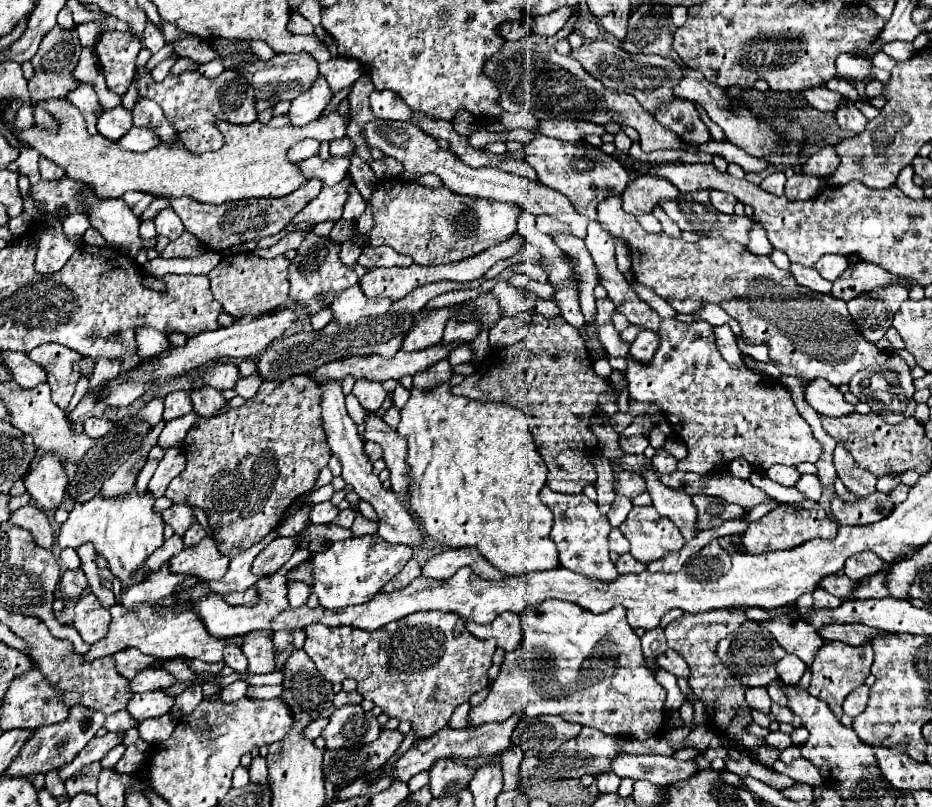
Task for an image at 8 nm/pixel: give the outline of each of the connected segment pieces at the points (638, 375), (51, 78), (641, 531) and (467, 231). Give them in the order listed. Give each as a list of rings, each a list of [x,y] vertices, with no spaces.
[[[598,222],[588,224],[586,248],[596,264],[600,284],[606,288],[618,310],[630,324],[638,324],[660,336],[660,346],[650,364],[640,364],[627,357],[626,377],[629,395],[634,400],[660,406],[674,436],[686,444],[688,456],[678,462],[678,470],[700,476],[726,472],[734,458],[744,458],[756,472],[766,472],[774,464],[796,466],[800,462],[818,462],[824,448],[812,436],[808,422],[802,418],[790,392],[780,380],[750,368],[732,368],[720,356],[708,322],[686,324],[676,318],[660,318],[636,296],[616,268],[614,238],[608,236]]]
[[[56,26],[54,30],[50,30],[44,36],[40,50],[32,58],[32,64],[34,64],[34,70],[36,70],[36,76],[28,82],[32,104],[38,104],[40,100],[48,100],[48,98],[66,98],[66,94],[76,88],[78,80],[72,78],[72,70],[78,64],[80,50],[82,50],[82,46],[80,46],[76,28],[72,32],[64,32],[64,28]]]
[[[634,506],[620,530],[632,546],[630,554],[646,564],[684,546],[680,530],[660,516],[654,506]]]
[[[384,180],[378,182],[372,194],[372,212],[376,220],[370,234],[372,246],[384,244],[394,248],[398,254],[410,256],[416,264],[436,266],[460,262],[508,240],[510,234],[518,230],[520,206],[460,196],[444,186],[428,188],[416,182]]]

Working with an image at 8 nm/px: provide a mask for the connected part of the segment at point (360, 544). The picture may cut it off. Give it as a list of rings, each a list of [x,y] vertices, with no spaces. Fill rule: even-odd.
[[[356,536],[350,540],[334,542],[328,550],[310,556],[314,562],[314,586],[306,586],[304,582],[288,582],[288,600],[292,608],[300,608],[308,602],[312,592],[318,594],[320,606],[338,610],[352,604],[364,604],[376,596],[386,582],[390,582],[412,558],[410,546],[396,546],[386,542],[380,536]]]

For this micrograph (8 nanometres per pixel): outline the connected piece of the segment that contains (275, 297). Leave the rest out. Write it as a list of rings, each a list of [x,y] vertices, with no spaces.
[[[252,252],[246,254],[228,254],[220,260],[220,264],[208,274],[210,288],[214,298],[222,304],[224,312],[232,318],[242,316],[258,316],[264,312],[272,312],[282,306],[288,298],[288,260],[284,256],[276,256],[272,260],[258,258]]]

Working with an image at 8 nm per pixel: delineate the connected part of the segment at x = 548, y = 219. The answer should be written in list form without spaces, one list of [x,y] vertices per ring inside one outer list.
[[[536,216],[536,226],[544,234],[552,234],[556,230],[558,232],[568,232],[568,226],[562,224],[562,222],[558,222],[558,220],[554,220],[552,216]]]

